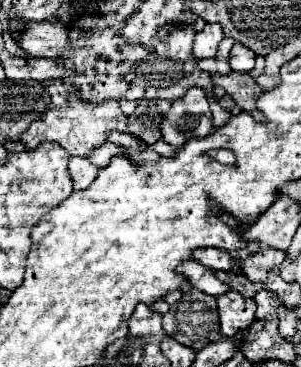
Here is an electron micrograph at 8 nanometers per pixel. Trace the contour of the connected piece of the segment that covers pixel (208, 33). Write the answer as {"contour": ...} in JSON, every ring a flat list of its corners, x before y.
{"contour":[[207,24,203,32,195,36,193,44,193,54,195,58,213,58,217,54,217,46,223,40,223,30,219,24]]}

